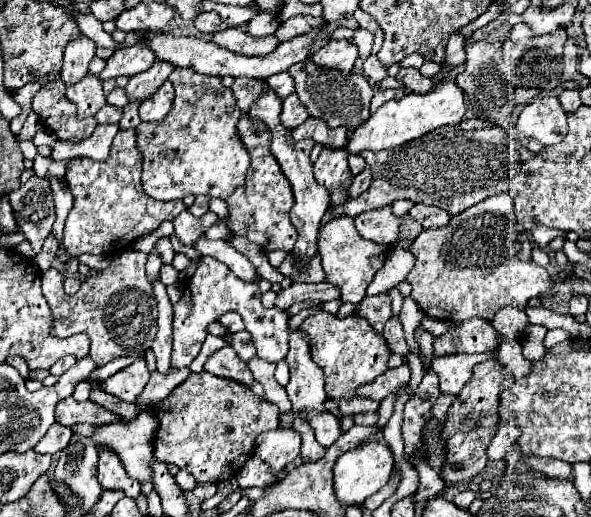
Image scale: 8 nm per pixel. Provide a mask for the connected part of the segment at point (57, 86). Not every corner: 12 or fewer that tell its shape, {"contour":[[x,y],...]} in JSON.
{"contour":[[63,80],[31,98],[45,128],[59,140],[91,136],[95,122],[83,126],[77,106],[65,98]]}

